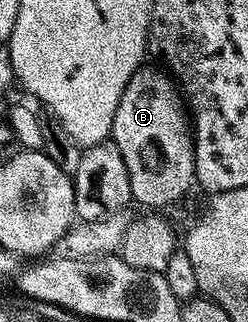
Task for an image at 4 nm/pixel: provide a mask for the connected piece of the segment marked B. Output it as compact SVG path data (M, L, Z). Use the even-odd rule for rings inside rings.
M150 65L138 67L121 93L117 113L113 113L113 129L110 142L117 145L121 157L125 157L125 169L129 169L131 198L143 209L163 209L175 203L195 183L195 140L193 124L185 106L185 100L179 93L174 79L166 70L154 71Z

